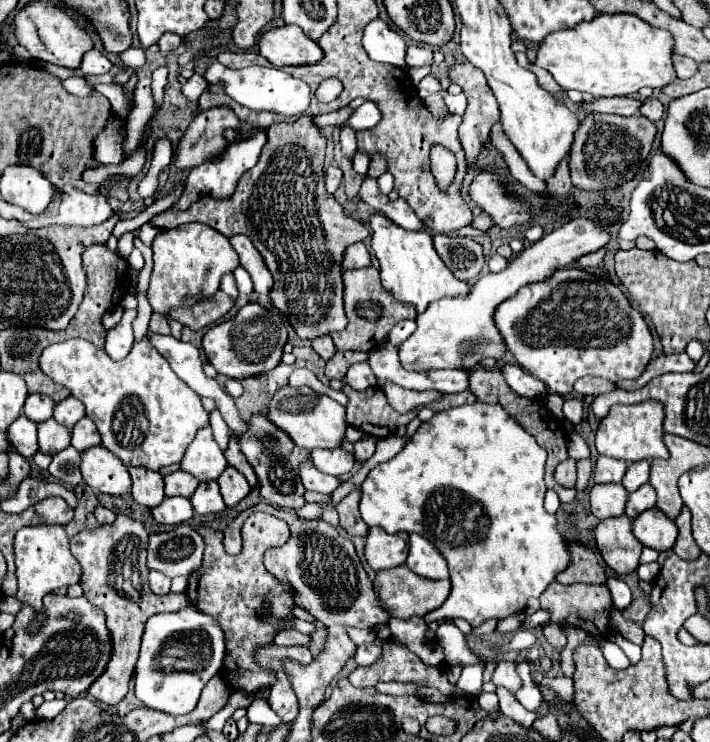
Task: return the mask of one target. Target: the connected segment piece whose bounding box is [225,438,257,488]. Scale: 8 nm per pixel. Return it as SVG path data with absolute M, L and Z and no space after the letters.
M231 438L231 442L229 442L229 448L227 448L227 452L225 452L225 458L227 458L229 466L237 468L237 470L247 478L247 482L249 482L249 486L251 486L251 488L255 488L255 486L257 486L257 476L255 476L255 472L253 472L251 464L247 462L247 458L241 454L239 444L235 442L235 438Z

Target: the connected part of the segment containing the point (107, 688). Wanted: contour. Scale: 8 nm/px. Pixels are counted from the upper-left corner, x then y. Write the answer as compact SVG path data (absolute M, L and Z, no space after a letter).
M119 514L113 524L83 530L71 538L71 554L81 564L81 588L83 596L105 612L107 628L111 634L111 656L105 672L87 690L95 700L107 706L117 706L127 694L129 680L133 676L135 660L139 654L143 626L149 616L159 612L177 612L189 606L185 594L157 596L151 592L147 582L147 530L141 522Z

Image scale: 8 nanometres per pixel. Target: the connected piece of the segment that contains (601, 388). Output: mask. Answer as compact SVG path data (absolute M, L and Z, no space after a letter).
M585 376L585 378L575 382L575 392L583 394L583 396L589 396L589 394L597 396L597 394L603 394L603 392L611 392L613 388L615 388L613 382L609 382L609 380L599 382L599 378L591 378L591 376Z

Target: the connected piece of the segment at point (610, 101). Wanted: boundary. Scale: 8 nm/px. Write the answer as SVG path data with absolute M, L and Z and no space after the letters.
M627 96L619 98L597 98L591 102L585 102L583 108L587 112L611 112L619 116L633 116L641 107L642 103Z

